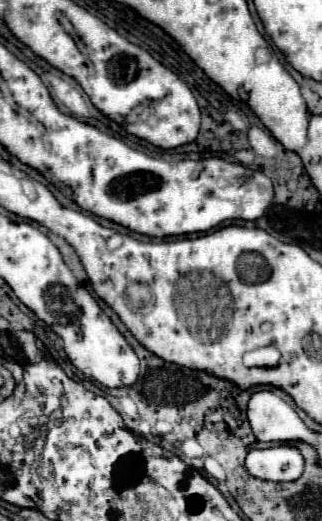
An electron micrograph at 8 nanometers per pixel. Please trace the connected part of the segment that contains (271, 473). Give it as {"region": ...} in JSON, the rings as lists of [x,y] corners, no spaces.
{"region":[[[284,444],[267,450],[249,450],[245,466],[255,478],[291,482],[301,476],[304,459],[295,447]]]}

